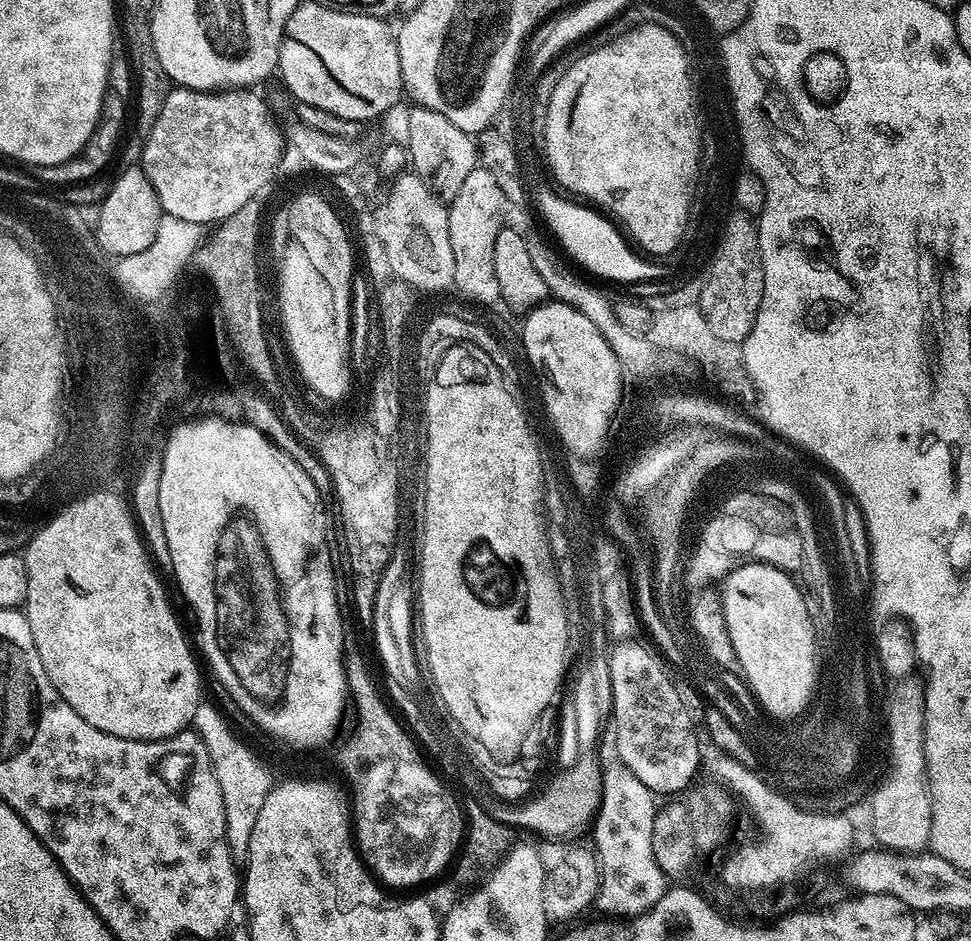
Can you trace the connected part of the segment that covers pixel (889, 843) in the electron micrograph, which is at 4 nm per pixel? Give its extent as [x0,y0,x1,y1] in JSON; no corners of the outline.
[872,681,932,851]

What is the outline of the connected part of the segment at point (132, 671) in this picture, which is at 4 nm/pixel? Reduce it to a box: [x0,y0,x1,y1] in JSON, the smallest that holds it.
[23,490,202,740]

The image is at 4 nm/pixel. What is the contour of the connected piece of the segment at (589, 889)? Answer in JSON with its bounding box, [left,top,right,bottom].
[535,840,599,921]

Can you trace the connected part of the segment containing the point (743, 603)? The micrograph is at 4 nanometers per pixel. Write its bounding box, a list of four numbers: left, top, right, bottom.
[722,562,818,716]

